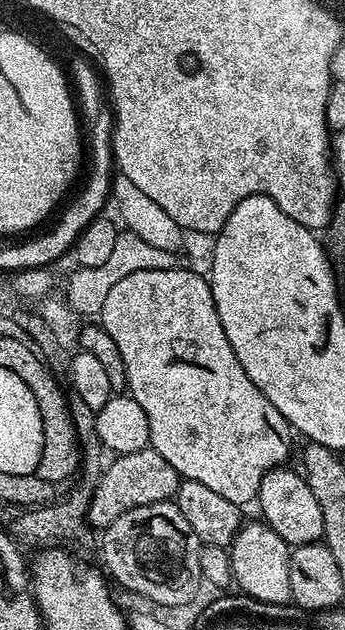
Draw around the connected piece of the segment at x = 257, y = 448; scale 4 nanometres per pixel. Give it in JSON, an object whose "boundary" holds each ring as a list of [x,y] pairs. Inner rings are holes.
{"boundary":[[[197,269],[170,270],[170,271],[138,271],[126,276],[118,284],[112,286],[112,290],[104,299],[100,313],[100,324],[116,340],[116,348],[120,348],[120,356],[124,356],[124,368],[126,369],[126,384],[128,394],[144,408],[144,416],[148,416],[148,432],[150,433],[149,449],[160,452],[172,468],[185,480],[196,480],[196,484],[204,484],[212,488],[216,496],[224,496],[224,500],[232,500],[236,505],[245,507],[246,502],[253,503],[258,496],[258,489],[264,480],[264,476],[270,470],[279,469],[282,462],[290,454],[290,434],[292,427],[276,412],[272,400],[248,380],[248,372],[244,372],[244,364],[236,360],[236,352],[232,352],[232,344],[228,344],[228,336],[224,336],[224,324],[220,324],[220,316],[216,312],[216,304],[212,296],[212,288],[205,277],[197,274]]]}

